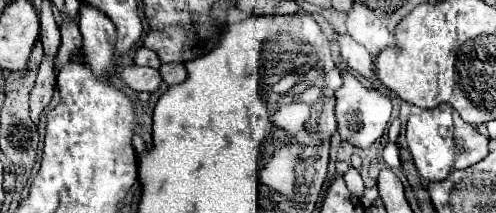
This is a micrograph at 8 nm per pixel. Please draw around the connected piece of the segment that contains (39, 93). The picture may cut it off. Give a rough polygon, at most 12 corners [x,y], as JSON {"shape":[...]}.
{"shape":[[44,57],[30,91],[30,117],[38,125],[56,87],[54,57]]}

